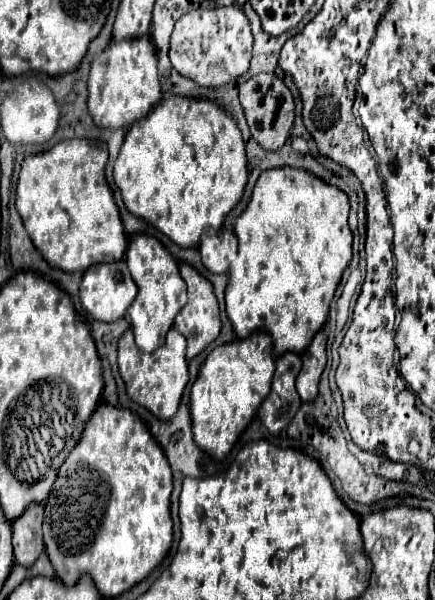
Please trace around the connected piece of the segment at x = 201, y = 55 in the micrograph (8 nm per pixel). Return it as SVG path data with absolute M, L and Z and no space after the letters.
M238 5L190 11L176 23L170 39L172 67L204 87L220 87L232 83L250 67L246 35L250 35L250 21Z

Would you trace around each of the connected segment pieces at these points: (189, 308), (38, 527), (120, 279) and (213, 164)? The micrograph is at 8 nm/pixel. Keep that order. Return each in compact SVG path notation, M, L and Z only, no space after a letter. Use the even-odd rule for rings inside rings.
M180 263L180 275L188 285L188 303L176 315L174 327L186 337L188 341L186 357L192 359L220 335L220 311L218 311L218 301L212 293L212 283L206 277L202 277L190 263Z
M38 503L38 505L30 505L30 509L26 509L26 513L18 517L18 521L12 521L16 563L30 567L44 551L42 519L44 519L44 505Z
M114 261L114 263L100 263L92 265L86 269L82 283L80 283L80 303L86 309L86 313L96 319L96 321L118 321L120 317L126 315L126 309L134 301L138 289L128 273L128 267L124 261Z
M162 99L142 121L128 129L120 155L114 163L114 183L118 185L128 211L158 227L180 247L196 247L200 233L206 227L220 229L224 217L240 201L246 181L248 169L240 129L224 109L206 99Z

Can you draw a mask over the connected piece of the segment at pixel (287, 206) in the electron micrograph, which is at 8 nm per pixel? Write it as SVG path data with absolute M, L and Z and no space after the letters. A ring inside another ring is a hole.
M278 167L278 169L268 169L268 171L262 171L256 185L254 185L254 191L252 191L252 197L246 205L246 209L242 211L242 215L238 217L234 223L233 229L226 229L226 231L232 231L236 235L236 241L238 241L238 249L236 249L236 257L234 261L230 263L228 271L224 273L228 274L228 285L226 285L226 313L228 313L228 319L236 331L236 335L240 339L244 339L246 335L250 335L252 331L256 329L266 329L266 333L272 335L272 341L274 341L274 349L278 355L286 353L286 351L294 351L294 353L300 353L302 349L306 349L306 345L310 343L310 339L314 337L314 333L326 323L326 317L328 317L328 309L330 309L330 301L334 297L334 289L336 285L340 283L340 277L342 277L342 271L346 269L348 261L352 259L352 231L348 227L348 213L350 213L350 201L348 201L348 195L344 191L340 191L338 187L322 181L320 177L304 171L304 169L296 169L296 167Z

